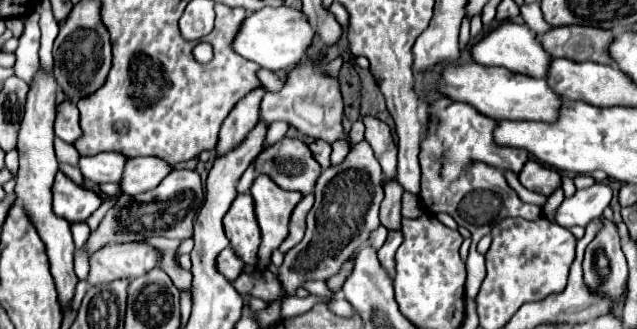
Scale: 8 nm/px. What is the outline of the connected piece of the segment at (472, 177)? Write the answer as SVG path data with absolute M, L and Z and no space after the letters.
M429 127L425 139L421 141L421 153L419 153L421 171L423 171L421 203L427 213L433 213L433 215L447 213L457 221L457 225L469 229L471 247L469 247L469 259L467 259L467 273L481 275L481 273L485 273L485 261L483 261L483 255L477 253L477 243L483 235L489 235L493 223L497 223L503 217L523 217L523 219L533 221L533 219L541 217L541 207L523 203L517 197L517 193L507 185L503 171L485 167L485 163L473 163L473 167L467 167L467 171L465 171L465 175L461 175L461 179L445 185L445 183L441 183L441 175L439 175L439 165L441 165L439 157L441 157L441 143L437 143L433 129Z

